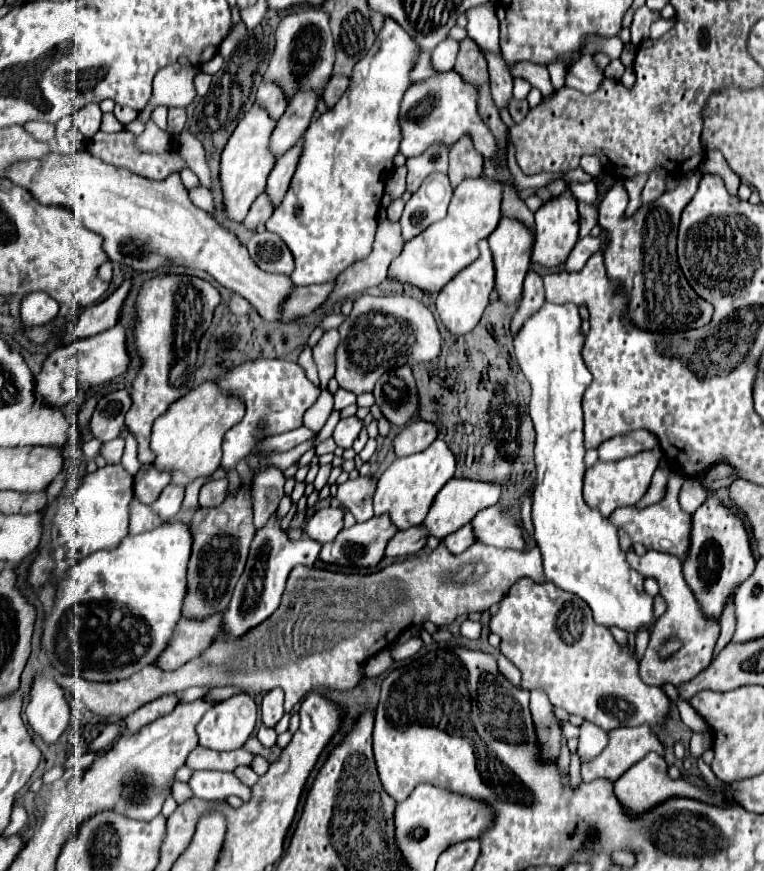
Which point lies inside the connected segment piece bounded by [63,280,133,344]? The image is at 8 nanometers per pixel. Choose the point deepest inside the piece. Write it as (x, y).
(98, 318)

